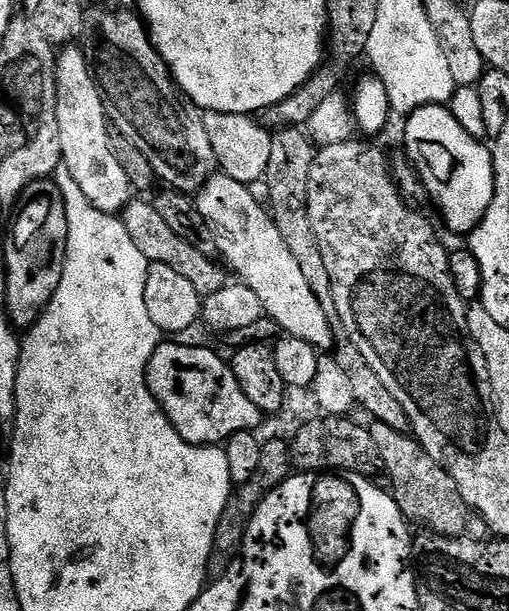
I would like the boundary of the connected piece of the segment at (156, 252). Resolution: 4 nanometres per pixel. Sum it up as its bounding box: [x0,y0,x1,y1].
[123,200,227,299]

